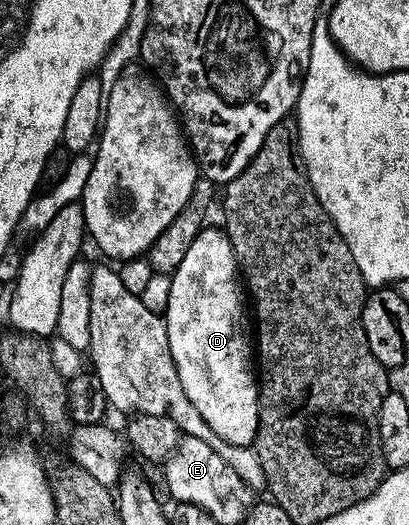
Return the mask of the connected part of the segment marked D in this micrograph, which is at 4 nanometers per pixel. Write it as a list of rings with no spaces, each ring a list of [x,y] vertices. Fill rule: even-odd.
[[[206,226],[197,234],[195,241],[191,241],[191,249],[187,249],[183,261],[179,261],[179,269],[175,269],[170,278],[163,318],[169,352],[175,361],[179,381],[183,381],[183,393],[187,393],[191,405],[199,409],[199,417],[203,417],[203,421],[219,433],[222,444],[248,448],[257,435],[259,425],[255,347],[251,342],[251,319],[247,314],[247,299],[239,278],[237,258],[231,241],[220,226]]]

